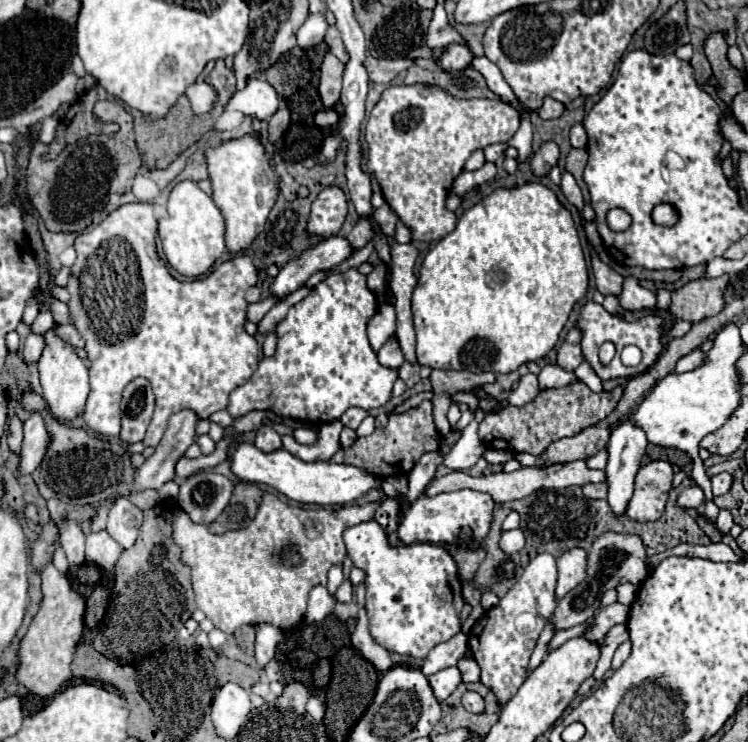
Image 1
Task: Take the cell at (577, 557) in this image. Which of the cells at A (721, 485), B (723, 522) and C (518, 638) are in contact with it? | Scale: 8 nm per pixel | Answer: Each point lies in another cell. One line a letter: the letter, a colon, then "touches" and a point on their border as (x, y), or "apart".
A: apart
B: apart
C: touches (557, 578)

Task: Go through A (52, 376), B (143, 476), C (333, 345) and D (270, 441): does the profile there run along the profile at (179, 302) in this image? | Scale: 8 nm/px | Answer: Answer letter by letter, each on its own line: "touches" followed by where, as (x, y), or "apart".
A: touches (89, 389)
B: touches (170, 416)
C: touches (243, 383)
D: apart

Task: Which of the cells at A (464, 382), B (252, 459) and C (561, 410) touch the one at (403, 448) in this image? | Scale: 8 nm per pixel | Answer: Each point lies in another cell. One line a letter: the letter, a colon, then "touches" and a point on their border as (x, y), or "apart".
A: touches (433, 419)
B: touches (358, 467)
C: apart

